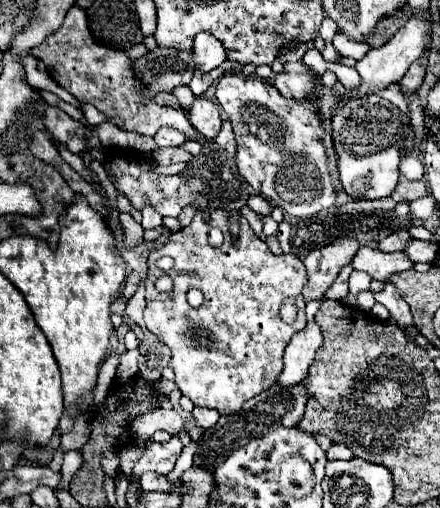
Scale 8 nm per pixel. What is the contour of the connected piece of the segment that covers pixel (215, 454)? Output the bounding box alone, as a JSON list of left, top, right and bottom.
[194,382,310,472]

